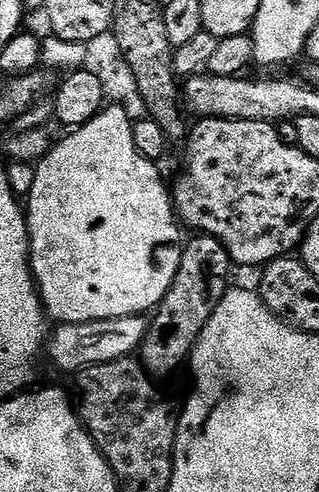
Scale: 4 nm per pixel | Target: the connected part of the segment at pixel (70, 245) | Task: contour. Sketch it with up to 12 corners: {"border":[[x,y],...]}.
{"border":[[105,105],[35,167],[32,280],[57,323],[155,311],[169,187]]}

